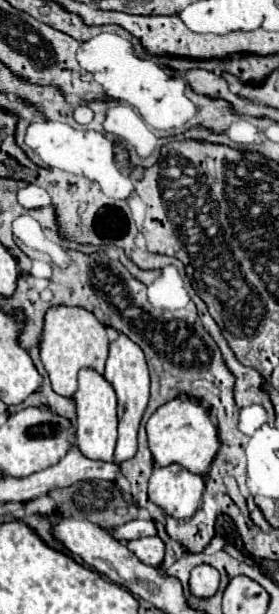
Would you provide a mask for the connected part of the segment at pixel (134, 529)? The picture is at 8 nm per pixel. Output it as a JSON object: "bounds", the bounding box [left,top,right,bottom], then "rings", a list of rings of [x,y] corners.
{"bounds":[108,519,156,541],"rings":[[[136,519],[130,523],[124,523],[120,527],[114,527],[112,531],[108,531],[114,539],[118,541],[132,541],[132,539],[140,539],[140,537],[150,537],[156,535],[156,527],[152,519]]]}

